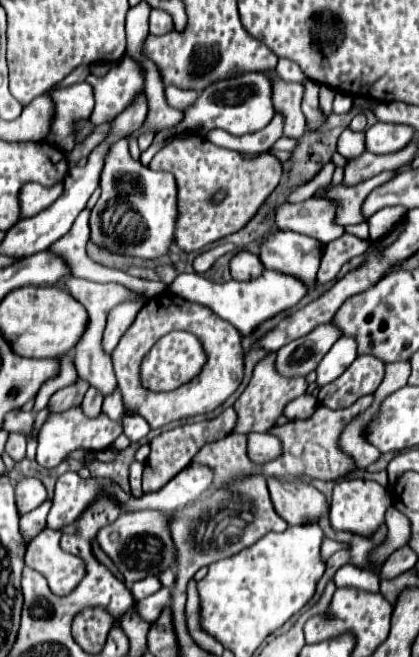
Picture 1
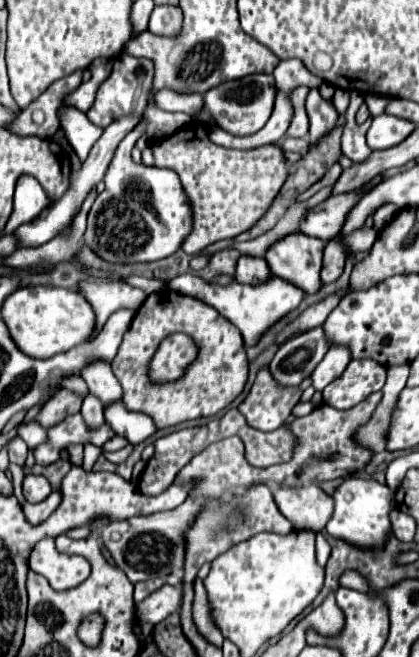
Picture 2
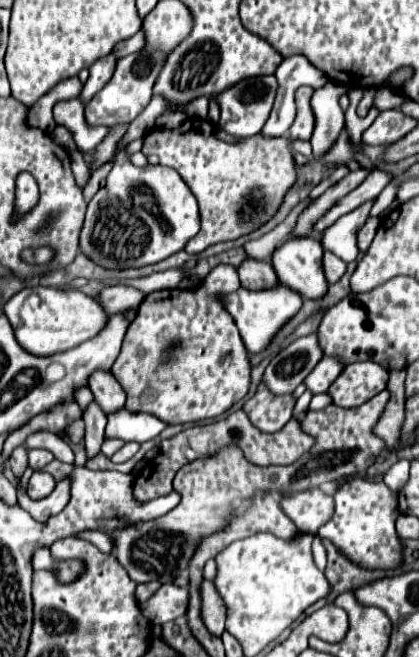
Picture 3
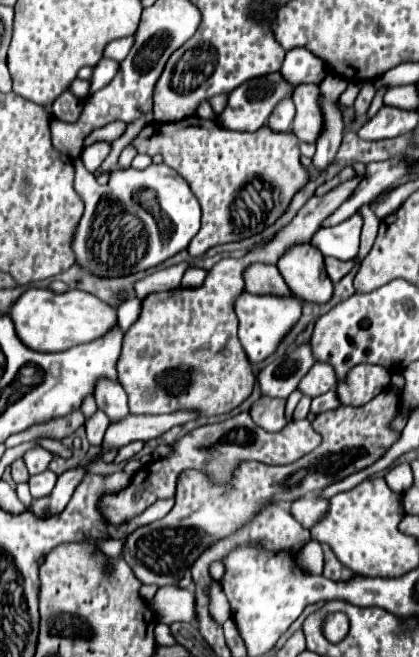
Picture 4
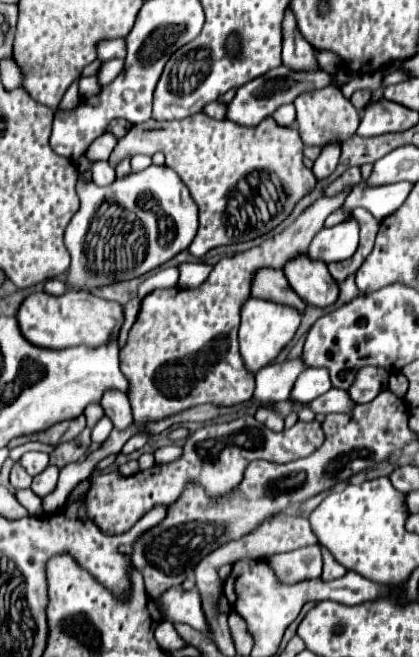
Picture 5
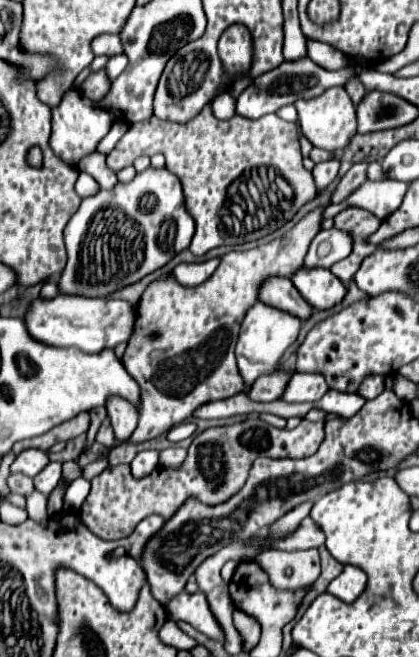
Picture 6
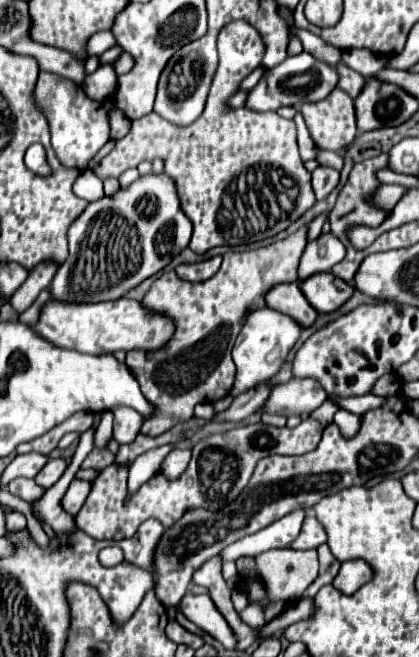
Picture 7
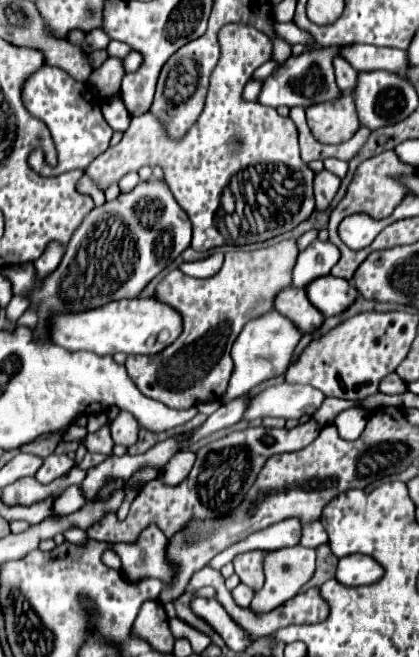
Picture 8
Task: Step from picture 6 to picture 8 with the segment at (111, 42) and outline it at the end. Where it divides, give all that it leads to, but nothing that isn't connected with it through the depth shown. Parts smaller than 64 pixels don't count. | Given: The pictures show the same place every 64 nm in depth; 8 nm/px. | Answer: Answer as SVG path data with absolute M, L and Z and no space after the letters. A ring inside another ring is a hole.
M92 30L86 34L84 42L82 42L82 50L86 54L94 52L94 50L104 50L110 44L110 36L104 30Z

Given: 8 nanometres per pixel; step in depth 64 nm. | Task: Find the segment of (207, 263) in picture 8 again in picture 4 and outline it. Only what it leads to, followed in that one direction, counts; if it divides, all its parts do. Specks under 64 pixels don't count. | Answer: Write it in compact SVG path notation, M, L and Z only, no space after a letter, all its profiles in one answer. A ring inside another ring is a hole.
M192 266L186 270L186 274L182 278L182 286L184 288L198 288L204 282L204 278L206 278L206 270Z

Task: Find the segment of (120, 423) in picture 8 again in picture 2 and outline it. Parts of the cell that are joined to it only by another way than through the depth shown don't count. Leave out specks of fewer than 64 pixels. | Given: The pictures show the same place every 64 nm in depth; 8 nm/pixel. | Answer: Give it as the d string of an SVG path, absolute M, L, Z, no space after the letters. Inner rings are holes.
M92 360L92 364L88 364L88 368L80 372L80 376L86 380L88 390L98 396L104 406L122 398L122 388L110 368L110 362Z

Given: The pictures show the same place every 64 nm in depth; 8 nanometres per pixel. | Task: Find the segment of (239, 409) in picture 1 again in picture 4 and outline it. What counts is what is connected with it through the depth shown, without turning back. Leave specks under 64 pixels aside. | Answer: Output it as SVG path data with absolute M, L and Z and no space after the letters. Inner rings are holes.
M260 396L250 406L250 416L260 428L268 432L278 432L286 426L284 408L286 408L286 400L272 400L268 396Z

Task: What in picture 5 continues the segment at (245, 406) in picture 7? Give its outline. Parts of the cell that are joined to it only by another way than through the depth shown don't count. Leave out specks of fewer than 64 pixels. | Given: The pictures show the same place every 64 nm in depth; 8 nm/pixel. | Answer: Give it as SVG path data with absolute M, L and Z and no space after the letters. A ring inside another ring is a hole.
M284 360L264 366L256 374L256 400L258 402L280 402L288 400L292 392L292 384L306 370L304 360Z

